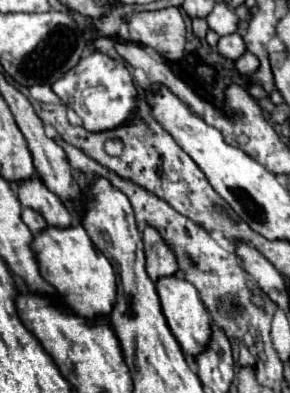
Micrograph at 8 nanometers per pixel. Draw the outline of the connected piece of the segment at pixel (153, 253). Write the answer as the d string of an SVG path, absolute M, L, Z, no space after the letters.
M146 225L142 231L142 241L144 241L144 253L146 253L146 271L152 281L164 275L174 275L178 269L176 255L174 251L166 245L158 229L152 225Z

